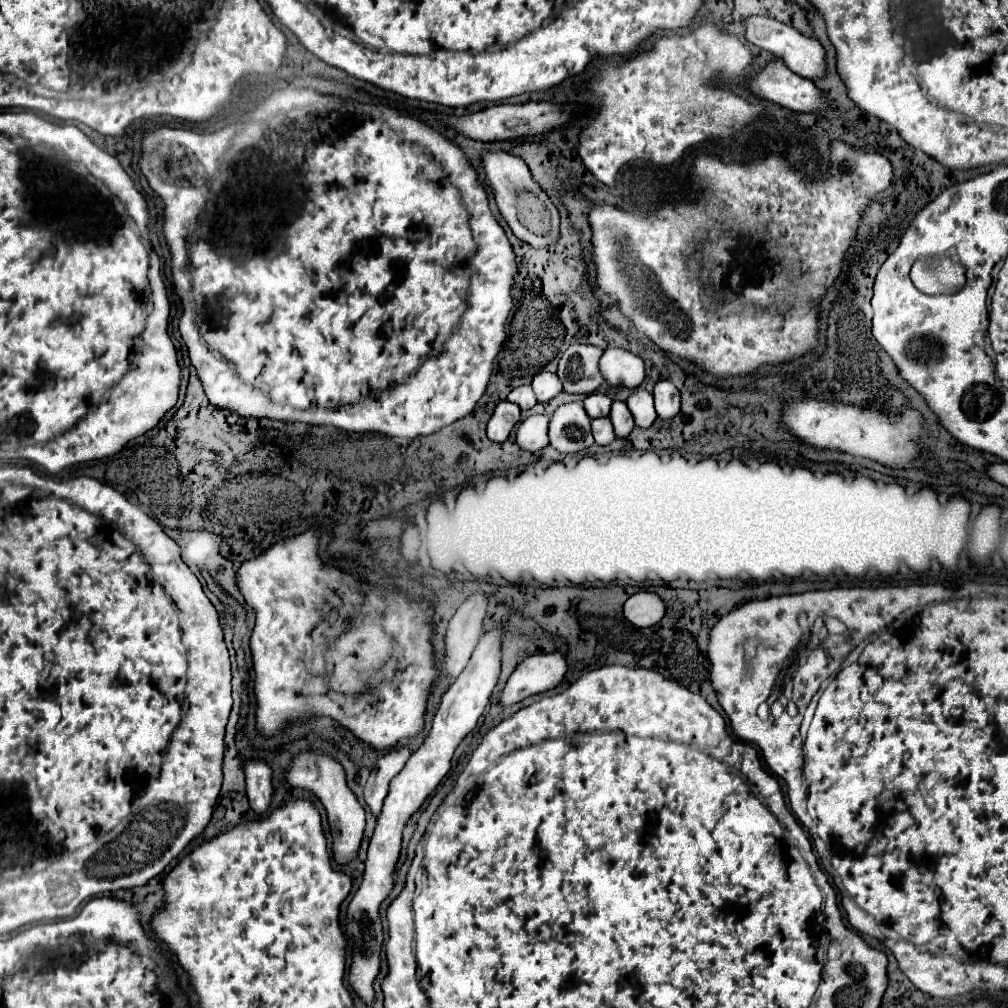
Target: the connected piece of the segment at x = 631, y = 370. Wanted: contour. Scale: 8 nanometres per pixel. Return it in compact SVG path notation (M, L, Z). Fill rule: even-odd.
M609 346L601 360L599 360L601 372L605 376L605 380L613 386L627 386L627 388L637 388L641 384L641 380L645 378L645 364L643 360L625 350L625 348L615 348Z

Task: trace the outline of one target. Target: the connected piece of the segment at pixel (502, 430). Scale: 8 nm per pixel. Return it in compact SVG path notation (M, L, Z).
M499 402L489 424L487 424L487 436L493 442L505 442L513 430L513 426L519 422L521 408L513 402Z

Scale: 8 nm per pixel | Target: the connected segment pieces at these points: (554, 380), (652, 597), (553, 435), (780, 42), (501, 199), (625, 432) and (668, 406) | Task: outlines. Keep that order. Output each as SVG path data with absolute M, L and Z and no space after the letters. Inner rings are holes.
M541 372L533 378L533 390L535 390L539 402L547 402L547 400L555 398L563 388L561 388L559 378L553 372Z
M639 592L639 594L633 594L625 602L623 614L637 628L655 626L663 618L663 614L665 614L665 604L653 592Z
M569 402L553 412L549 440L551 446L563 454L573 454L595 444L591 434L591 418L587 416L583 402Z
M751 16L749 20L745 20L745 26L747 26L747 32L745 32L745 38L763 48L763 50L769 50L771 54L775 54L777 58L781 58L785 62L787 68L791 68L795 74L803 76L803 78L809 78L813 82L817 80L823 80L825 78L825 72L827 72L827 60L825 60L825 50L823 46L819 44L819 40L815 38L805 38L803 34L799 34L795 28L787 26L787 24L781 24L777 20L771 20L771 18L761 18L761 16Z
M483 152L481 162L485 170L485 180L493 190L499 212L513 230L513 234L535 248L553 244L559 236L559 210L533 180L525 160L509 152Z
M613 402L609 418L611 418L613 428L615 428L615 434L617 434L619 438L629 436L629 432L631 432L633 426L635 426L635 422L633 422L633 414L629 412L629 408L627 408L625 402Z
M667 378L659 380L653 388L653 398L655 398L655 410L657 410L659 418L667 420L679 412L681 394L671 380L667 380Z

